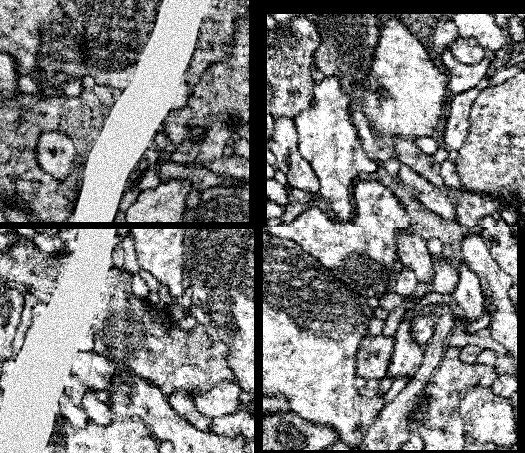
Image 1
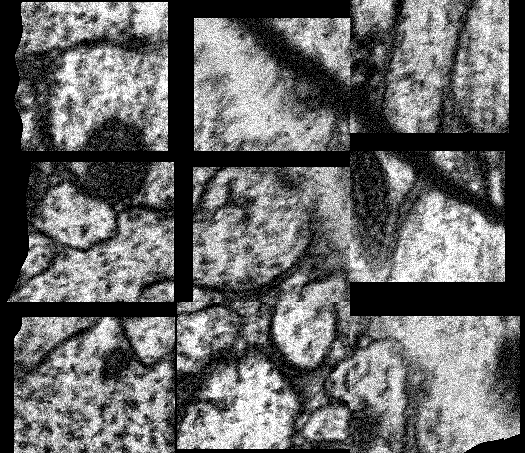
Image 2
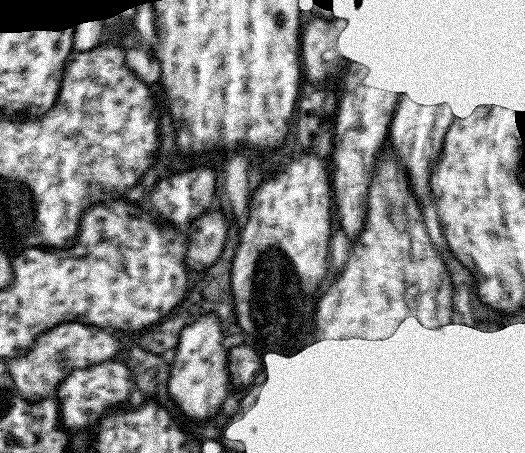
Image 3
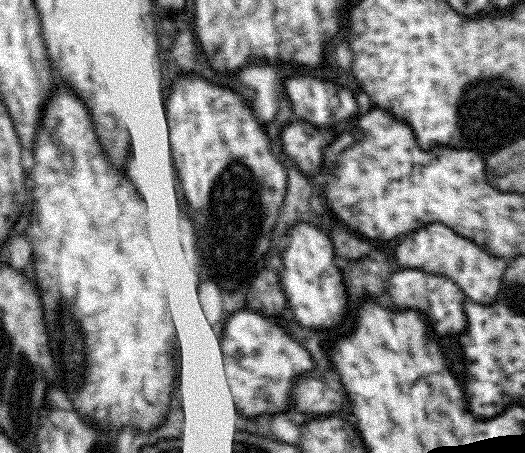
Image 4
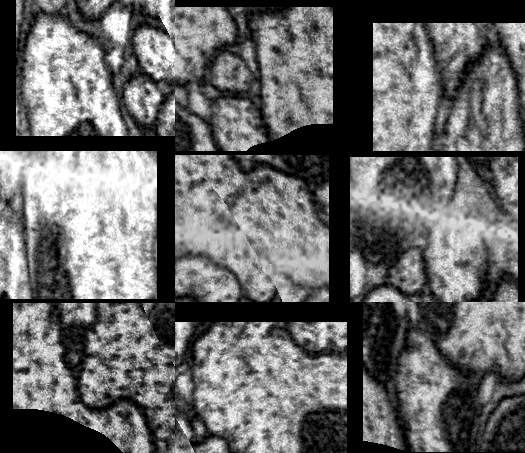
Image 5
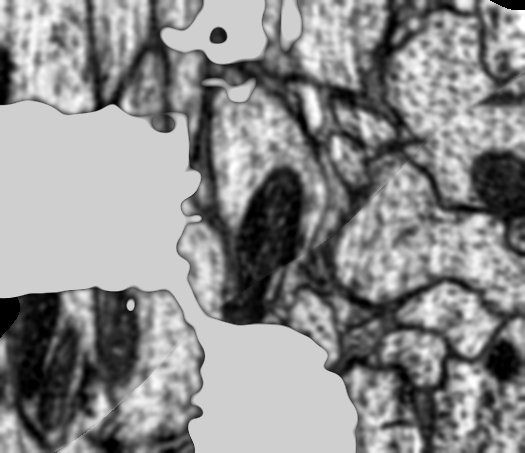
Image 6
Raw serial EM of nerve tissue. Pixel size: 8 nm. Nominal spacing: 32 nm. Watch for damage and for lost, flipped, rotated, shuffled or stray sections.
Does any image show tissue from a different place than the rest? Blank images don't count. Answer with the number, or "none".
1

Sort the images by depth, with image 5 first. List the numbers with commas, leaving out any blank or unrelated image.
5, 4, 6, 3, 2

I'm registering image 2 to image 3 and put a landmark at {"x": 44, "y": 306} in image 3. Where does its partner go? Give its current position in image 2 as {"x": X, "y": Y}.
{"x": 145, "y": 260}

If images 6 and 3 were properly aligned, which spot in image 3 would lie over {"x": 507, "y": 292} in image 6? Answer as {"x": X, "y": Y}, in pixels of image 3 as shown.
{"x": 9, "y": 334}

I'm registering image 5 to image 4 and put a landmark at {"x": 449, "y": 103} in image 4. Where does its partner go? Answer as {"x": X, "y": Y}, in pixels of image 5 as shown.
{"x": 294, "y": 434}

